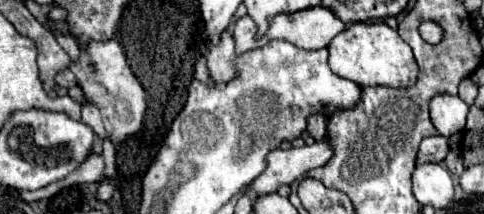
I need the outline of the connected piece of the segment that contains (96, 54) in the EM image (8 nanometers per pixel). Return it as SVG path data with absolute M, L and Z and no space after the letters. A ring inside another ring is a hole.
M114 38L102 42L90 40L84 48L80 48L80 58L76 62L70 62L68 68L74 72L78 86L84 90L86 100L100 108L106 132L114 138L114 142L116 142L116 132L120 138L124 138L142 126L146 112L146 92L132 74L126 54Z

